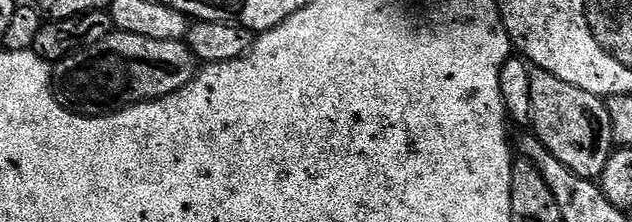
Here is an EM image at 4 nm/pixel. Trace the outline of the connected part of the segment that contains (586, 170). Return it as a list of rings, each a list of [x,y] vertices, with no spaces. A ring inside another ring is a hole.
[[[534,67],[530,73],[530,88],[532,89],[532,131],[537,135],[538,139],[548,149],[548,153],[553,153],[562,164],[568,165],[568,169],[572,169],[572,173],[576,173],[579,179],[592,179],[595,181],[601,180],[604,173],[604,165],[608,161],[611,151],[615,150],[616,144],[614,134],[612,133],[612,121],[610,120],[609,106],[599,96],[588,93],[584,89],[576,89],[576,85],[568,85],[568,81],[560,81],[558,75],[548,73],[544,69]]]

